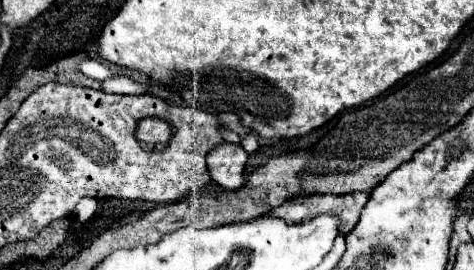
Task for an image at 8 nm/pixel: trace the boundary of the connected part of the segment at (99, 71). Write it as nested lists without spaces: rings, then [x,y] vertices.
[[[93,59],[83,61],[83,63],[79,63],[77,67],[79,67],[79,71],[81,71],[83,75],[87,75],[87,77],[91,77],[91,79],[97,79],[97,81],[103,81],[103,79],[109,79],[109,77],[115,77],[115,75],[117,75],[117,73],[113,73],[111,69],[107,69],[101,61],[93,61]]]

